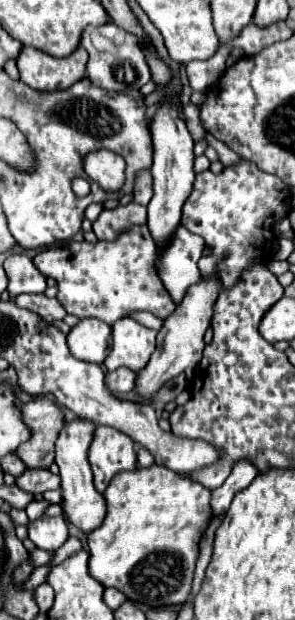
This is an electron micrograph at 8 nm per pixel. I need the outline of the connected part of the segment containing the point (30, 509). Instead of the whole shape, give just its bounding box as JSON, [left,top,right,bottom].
[25,499,51,521]

